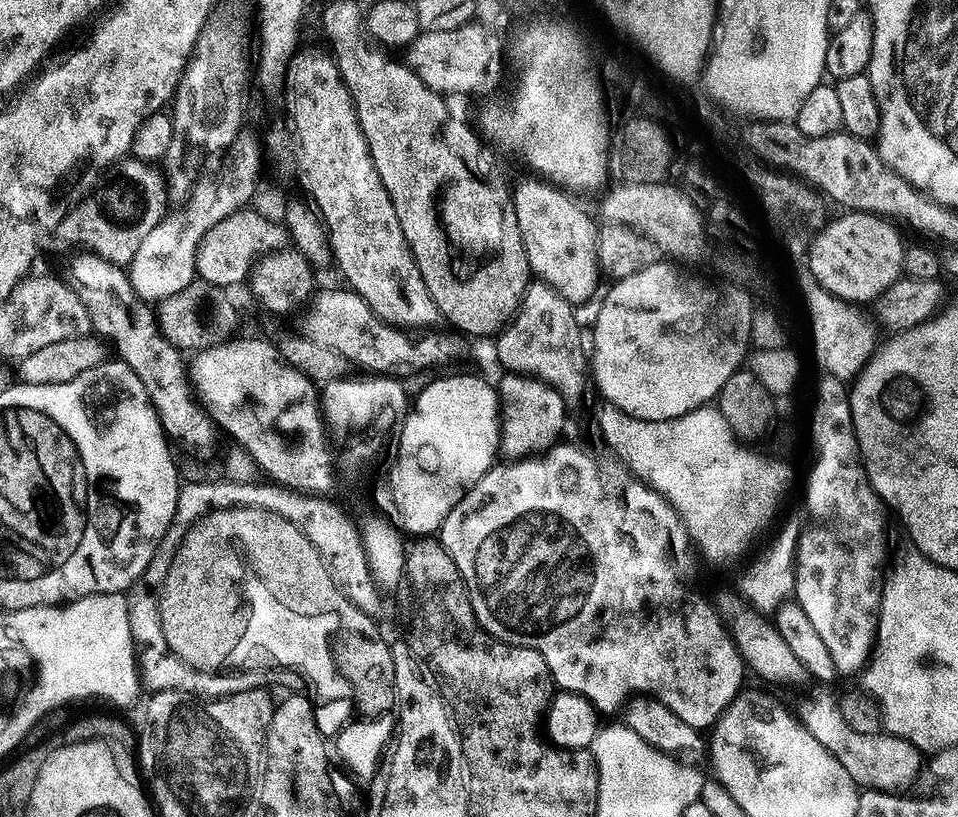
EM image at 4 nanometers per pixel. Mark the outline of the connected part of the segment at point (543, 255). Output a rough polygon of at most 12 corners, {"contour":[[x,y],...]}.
{"contour":[[546,182],[514,188],[529,273],[569,304],[600,279],[598,224]]}

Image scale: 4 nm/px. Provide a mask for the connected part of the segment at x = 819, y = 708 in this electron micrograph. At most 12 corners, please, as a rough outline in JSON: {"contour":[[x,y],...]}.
{"contour":[[835,697],[800,713],[857,787],[896,794],[923,753],[885,732],[858,734]]}

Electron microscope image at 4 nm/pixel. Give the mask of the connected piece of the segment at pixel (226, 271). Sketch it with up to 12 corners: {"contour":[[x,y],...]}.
{"contour":[[243,208],[212,226],[196,274],[230,288],[251,273],[276,232]]}

